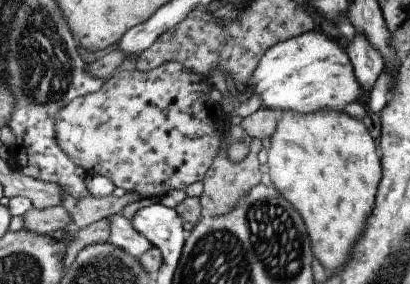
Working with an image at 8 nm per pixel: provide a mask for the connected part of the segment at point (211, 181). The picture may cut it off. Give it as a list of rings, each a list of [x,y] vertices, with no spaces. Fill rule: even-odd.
[[[250,138],[249,151],[245,158],[238,162],[230,161],[227,158],[227,149],[218,153],[212,160],[211,166],[206,170],[204,177],[201,179],[203,189],[198,199],[201,208],[204,210],[203,215],[219,216],[225,214],[234,207],[236,200],[244,195],[253,185],[260,181],[261,173],[258,168],[261,162],[262,147],[260,140]]]

